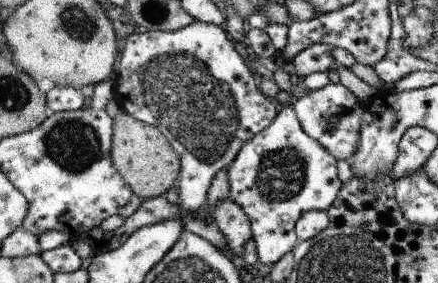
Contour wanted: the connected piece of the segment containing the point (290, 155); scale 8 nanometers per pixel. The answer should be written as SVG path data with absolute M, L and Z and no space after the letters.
M290 105L279 111L277 118L261 133L246 142L241 153L229 166L229 199L245 211L251 226L251 235L255 241L258 261L265 265L278 262L298 245L298 219L311 210L327 211L334 205L341 193L343 184L339 180L337 161L326 147L314 137L303 131L297 112Z

